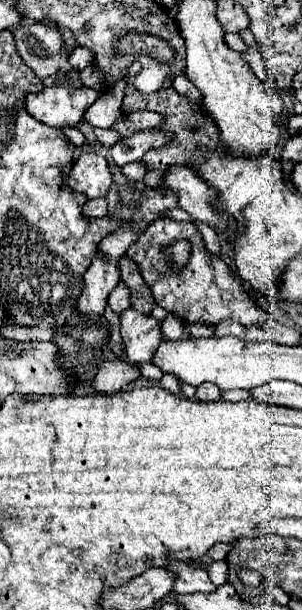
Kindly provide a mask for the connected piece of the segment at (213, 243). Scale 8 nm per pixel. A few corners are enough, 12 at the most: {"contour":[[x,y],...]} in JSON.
{"contour":[[198,223],[206,249],[220,255],[220,239],[212,227]]}

